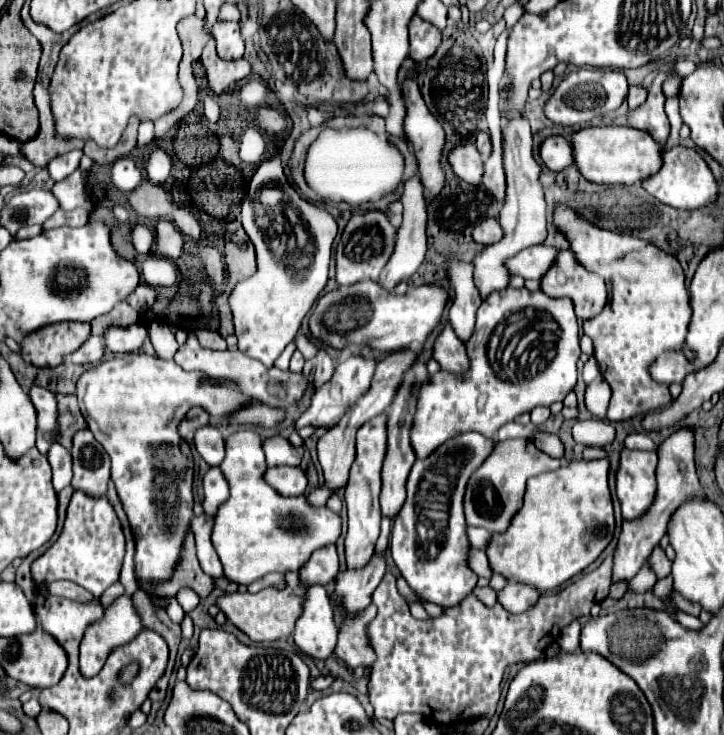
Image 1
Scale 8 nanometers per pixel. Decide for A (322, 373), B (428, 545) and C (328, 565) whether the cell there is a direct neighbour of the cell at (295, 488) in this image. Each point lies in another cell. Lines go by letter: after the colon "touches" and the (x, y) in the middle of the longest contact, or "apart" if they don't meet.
A: apart
B: apart
C: apart

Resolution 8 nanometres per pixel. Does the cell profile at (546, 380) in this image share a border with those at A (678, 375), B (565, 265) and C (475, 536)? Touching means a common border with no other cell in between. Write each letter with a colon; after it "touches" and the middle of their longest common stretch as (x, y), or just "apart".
A: apart
B: touches (562, 297)
C: apart

